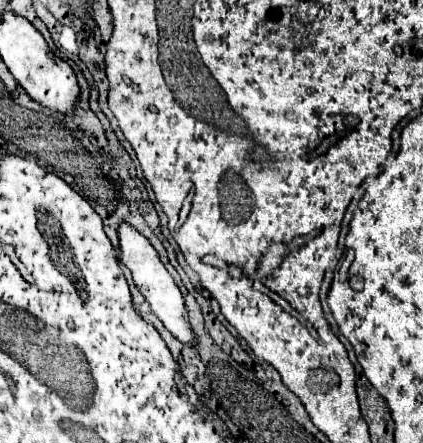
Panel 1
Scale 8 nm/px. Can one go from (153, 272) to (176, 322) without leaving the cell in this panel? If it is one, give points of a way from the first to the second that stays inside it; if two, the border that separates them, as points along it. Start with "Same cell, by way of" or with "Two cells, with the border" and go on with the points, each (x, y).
Same cell, by way of (163, 297)

